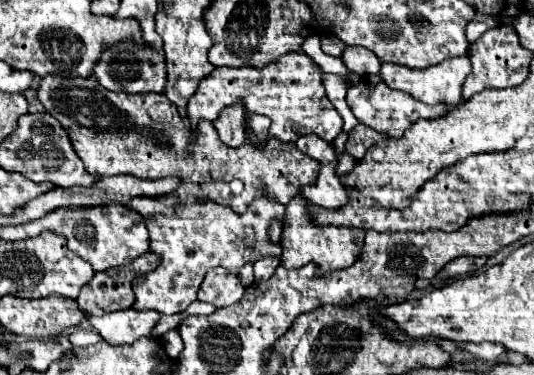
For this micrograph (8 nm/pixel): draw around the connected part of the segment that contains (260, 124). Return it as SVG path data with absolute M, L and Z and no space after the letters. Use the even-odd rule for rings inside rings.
M250 114L250 116L248 116L248 130L250 130L250 132L246 134L246 144L252 144L252 146L266 146L268 128L270 128L270 118L268 118L268 116ZM252 136L256 138L256 142L252 140Z

